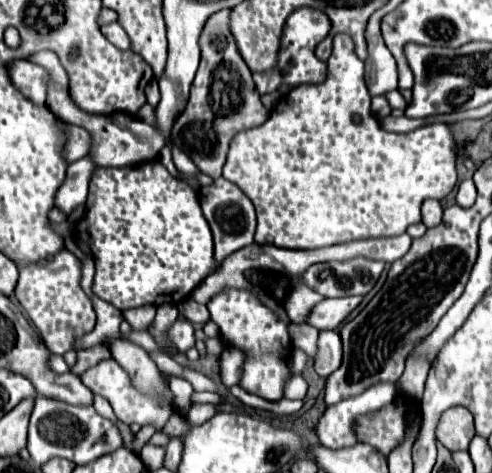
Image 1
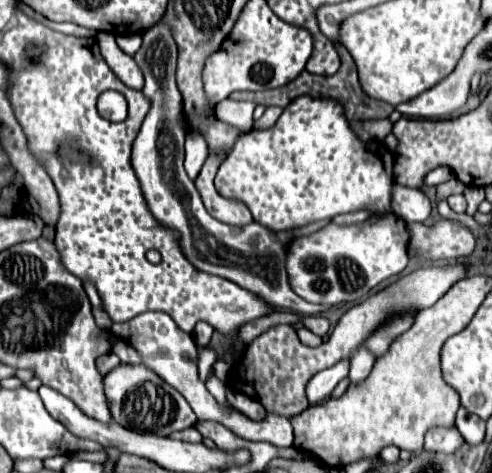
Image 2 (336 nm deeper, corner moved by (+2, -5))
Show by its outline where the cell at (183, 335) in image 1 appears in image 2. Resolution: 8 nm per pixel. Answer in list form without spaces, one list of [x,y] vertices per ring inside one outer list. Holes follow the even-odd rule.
[[[214,373],[208,377],[208,381],[206,381],[206,389],[212,393],[212,397],[216,397],[216,401],[218,403],[224,403],[224,405],[228,405],[228,401],[226,401],[226,397],[224,397],[224,391],[226,391],[226,383],[222,383]]]

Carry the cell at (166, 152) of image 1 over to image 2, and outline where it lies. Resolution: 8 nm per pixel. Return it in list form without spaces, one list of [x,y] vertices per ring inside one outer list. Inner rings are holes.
[[[188,133],[186,135],[186,161],[184,161],[184,167],[186,167],[186,173],[188,173],[190,179],[198,177],[206,157],[208,157],[206,141],[196,133]]]

